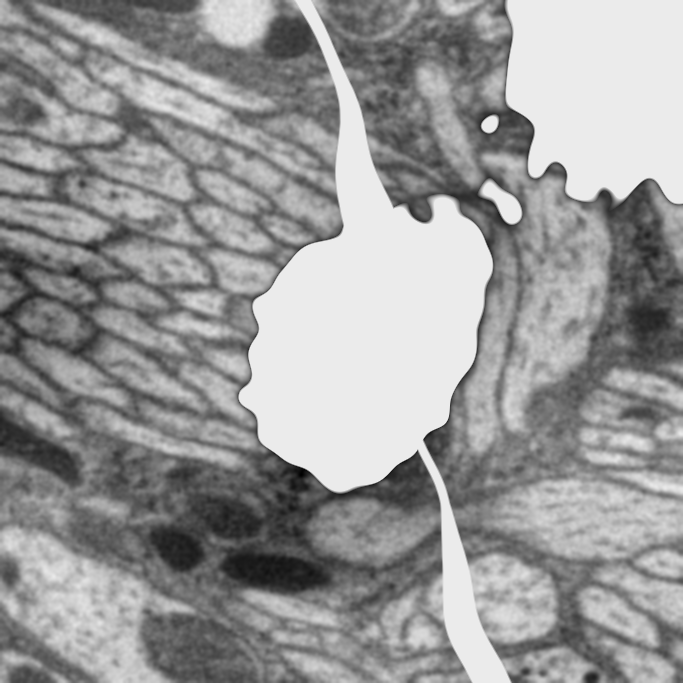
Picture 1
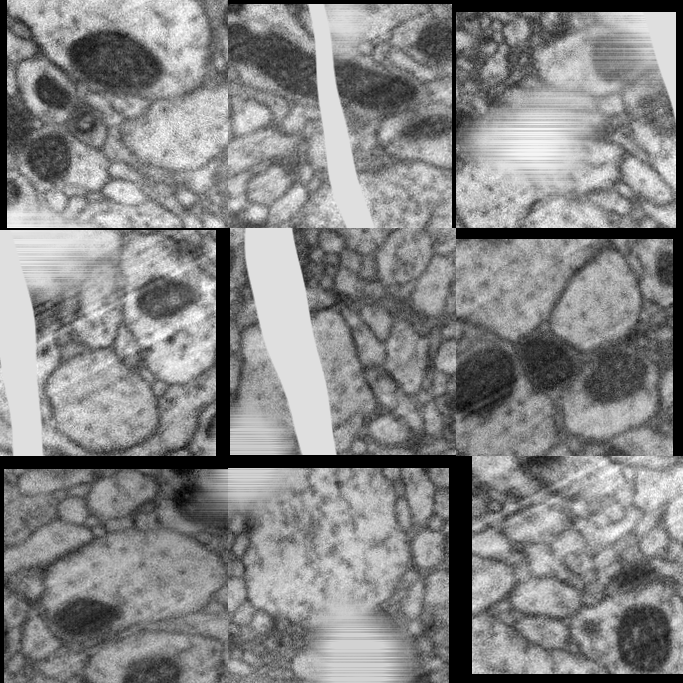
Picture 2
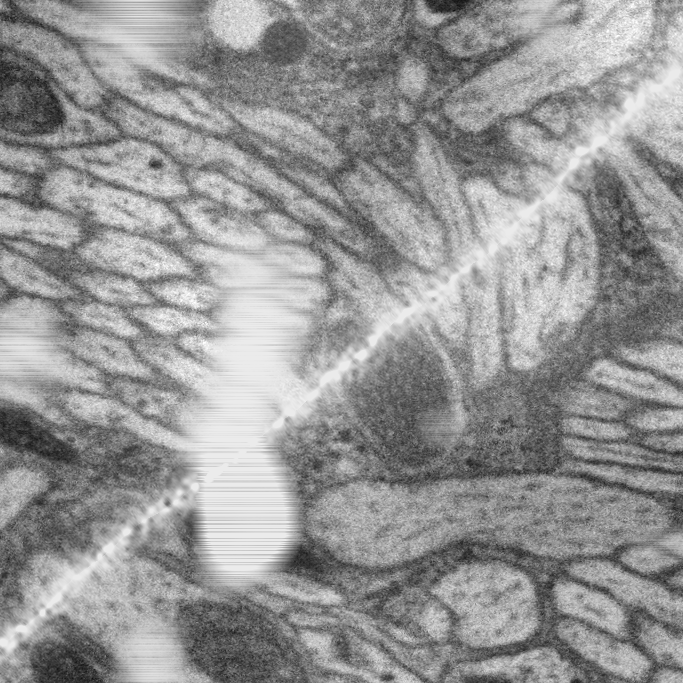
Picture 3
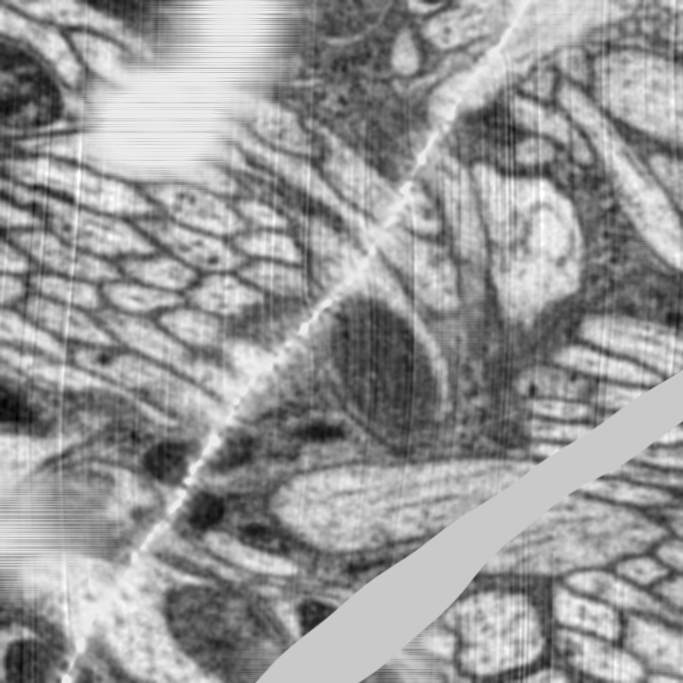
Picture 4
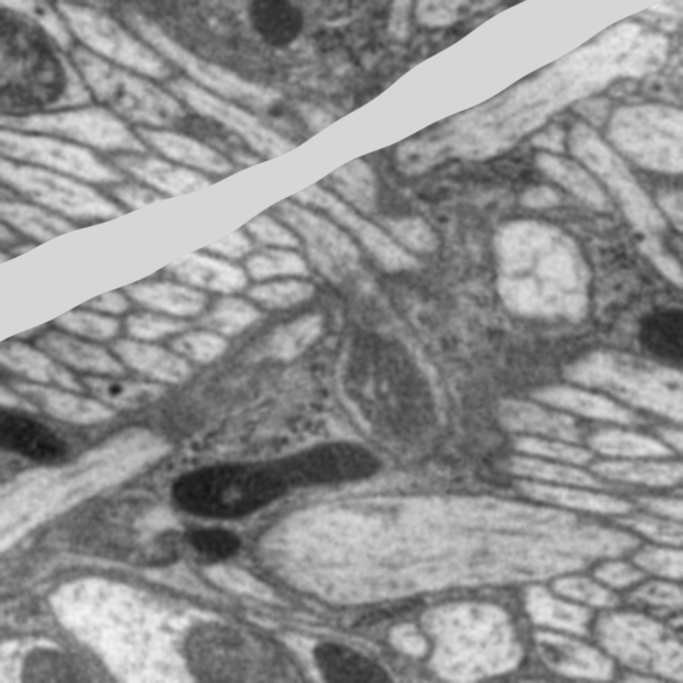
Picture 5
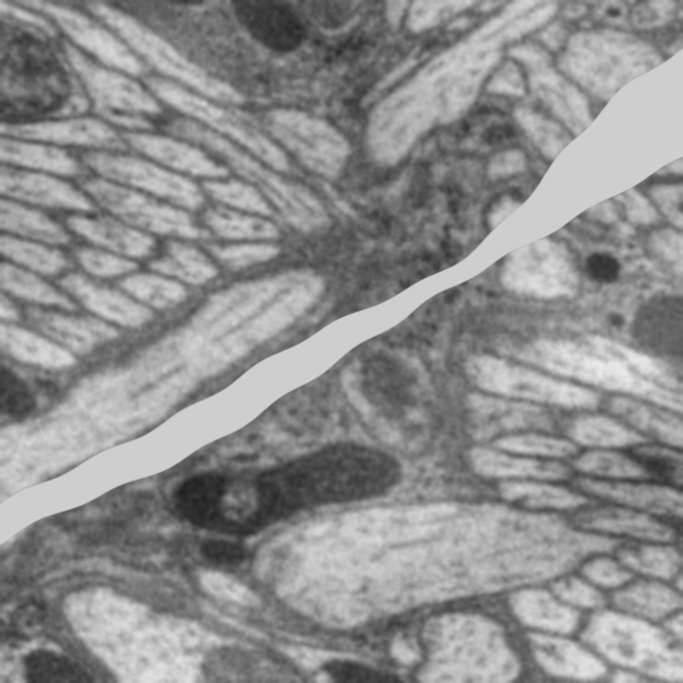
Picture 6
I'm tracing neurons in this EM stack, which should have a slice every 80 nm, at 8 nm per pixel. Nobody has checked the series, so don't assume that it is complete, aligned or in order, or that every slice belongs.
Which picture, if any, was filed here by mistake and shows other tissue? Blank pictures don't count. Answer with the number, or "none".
2

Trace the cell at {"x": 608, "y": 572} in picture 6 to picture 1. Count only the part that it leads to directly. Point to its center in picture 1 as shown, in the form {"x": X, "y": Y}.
{"x": 670, "y": 563}

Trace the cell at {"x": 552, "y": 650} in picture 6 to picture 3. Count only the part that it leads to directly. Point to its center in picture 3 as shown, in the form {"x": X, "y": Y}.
{"x": 624, "y": 660}

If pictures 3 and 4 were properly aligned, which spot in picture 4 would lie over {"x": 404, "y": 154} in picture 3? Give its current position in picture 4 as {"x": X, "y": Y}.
{"x": 401, "y": 147}

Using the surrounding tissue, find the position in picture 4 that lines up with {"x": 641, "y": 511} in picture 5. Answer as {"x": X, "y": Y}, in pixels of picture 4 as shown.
{"x": 649, "y": 499}

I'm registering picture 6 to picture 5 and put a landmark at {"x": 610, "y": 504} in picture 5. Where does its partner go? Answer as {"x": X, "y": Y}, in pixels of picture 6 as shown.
{"x": 611, "y": 501}

